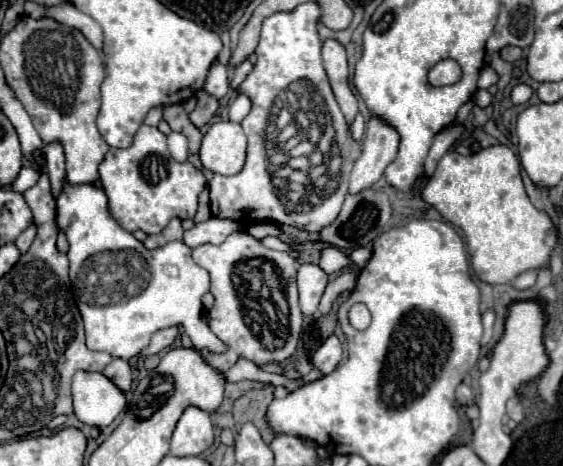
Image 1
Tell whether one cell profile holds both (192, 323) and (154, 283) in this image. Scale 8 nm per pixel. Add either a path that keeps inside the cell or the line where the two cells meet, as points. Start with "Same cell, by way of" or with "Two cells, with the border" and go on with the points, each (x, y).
Same cell, by way of (176, 296)

